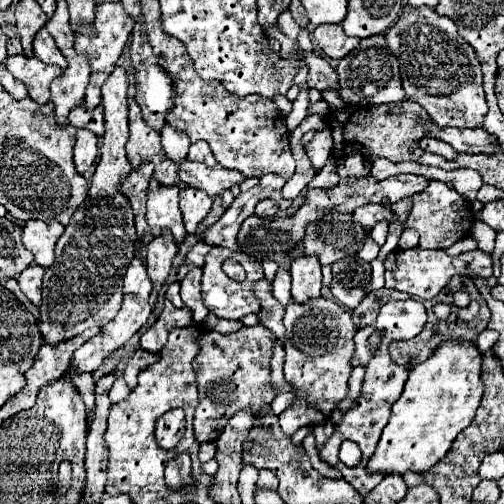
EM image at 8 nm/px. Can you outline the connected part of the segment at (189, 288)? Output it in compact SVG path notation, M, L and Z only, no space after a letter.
M194 267L186 273L186 277L180 281L182 285L182 301L184 305L194 313L194 323L202 323L206 319L206 315L210 313L204 305L202 305L202 295L200 295L200 277L202 277L202 269Z

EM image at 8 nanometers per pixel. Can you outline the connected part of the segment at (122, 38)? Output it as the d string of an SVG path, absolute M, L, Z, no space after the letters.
M108 3L108 5L100 5L96 7L96 21L90 27L84 27L76 33L76 41L74 41L74 49L82 55L88 57L92 73L90 73L90 85L86 89L86 97L84 97L84 107L88 111L92 111L96 105L100 105L100 87L106 81L108 73L116 67L116 61L128 41L128 35L132 31L132 19L124 13L124 7L120 7L120 3Z

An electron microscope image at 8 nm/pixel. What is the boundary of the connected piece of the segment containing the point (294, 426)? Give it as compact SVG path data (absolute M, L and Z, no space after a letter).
M334 299L308 301L304 305L296 305L290 301L286 305L284 315L286 327L286 363L284 375L286 381L292 385L294 401L292 405L278 415L280 427L286 435L294 435L304 425L318 425L330 419L330 413L338 407L338 403L348 395L348 379L352 373L350 359L354 355L354 335L356 325L348 309L338 305Z

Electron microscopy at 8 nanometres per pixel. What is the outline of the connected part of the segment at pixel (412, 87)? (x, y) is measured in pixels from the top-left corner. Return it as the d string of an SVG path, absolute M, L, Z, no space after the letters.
M406 5L396 23L386 31L386 43L400 63L406 97L424 107L440 128L482 127L486 99L480 63L472 47L458 35L450 17L440 17L434 9L412 9Z

